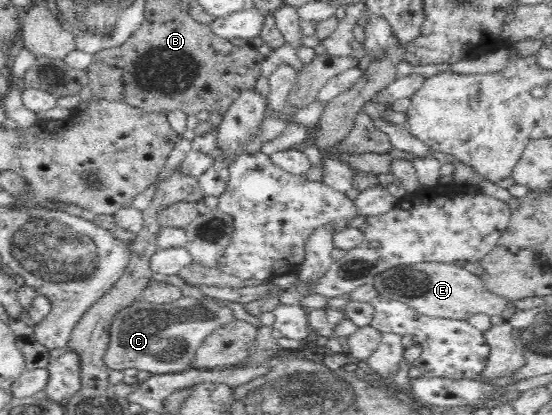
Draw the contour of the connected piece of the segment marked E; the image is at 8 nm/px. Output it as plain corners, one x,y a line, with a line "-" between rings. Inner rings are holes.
420,262
390,268
371,278
379,295
386,295
415,308
426,316
468,320
472,314
501,316
504,311
515,309
515,302
486,288
484,279
464,267
441,262

